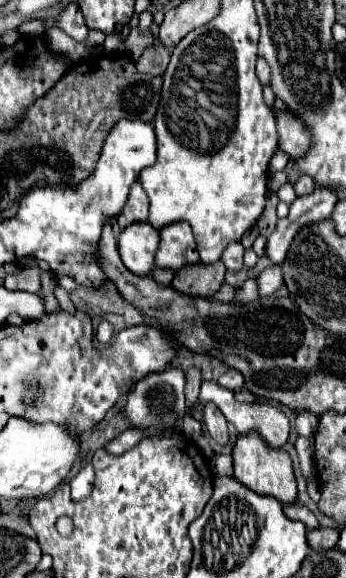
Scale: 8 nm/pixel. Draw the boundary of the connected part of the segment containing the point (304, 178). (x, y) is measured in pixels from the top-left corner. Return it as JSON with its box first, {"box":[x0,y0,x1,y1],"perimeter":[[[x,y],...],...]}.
{"box":[294,174,316,196],"perimeter":[[[302,174],[302,176],[298,178],[298,182],[294,184],[294,190],[296,190],[296,194],[298,194],[298,196],[310,194],[314,188],[316,188],[316,182],[314,182],[314,178],[312,178],[312,176],[308,176],[308,174]]]}

